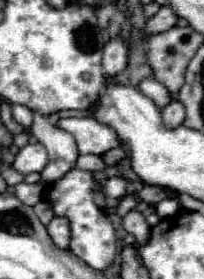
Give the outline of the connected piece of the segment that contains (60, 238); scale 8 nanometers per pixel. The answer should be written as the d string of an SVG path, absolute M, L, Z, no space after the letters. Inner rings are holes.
M53 218L47 226L47 232L51 236L51 240L55 242L55 246L59 246L61 250L69 248L69 222L65 218Z

